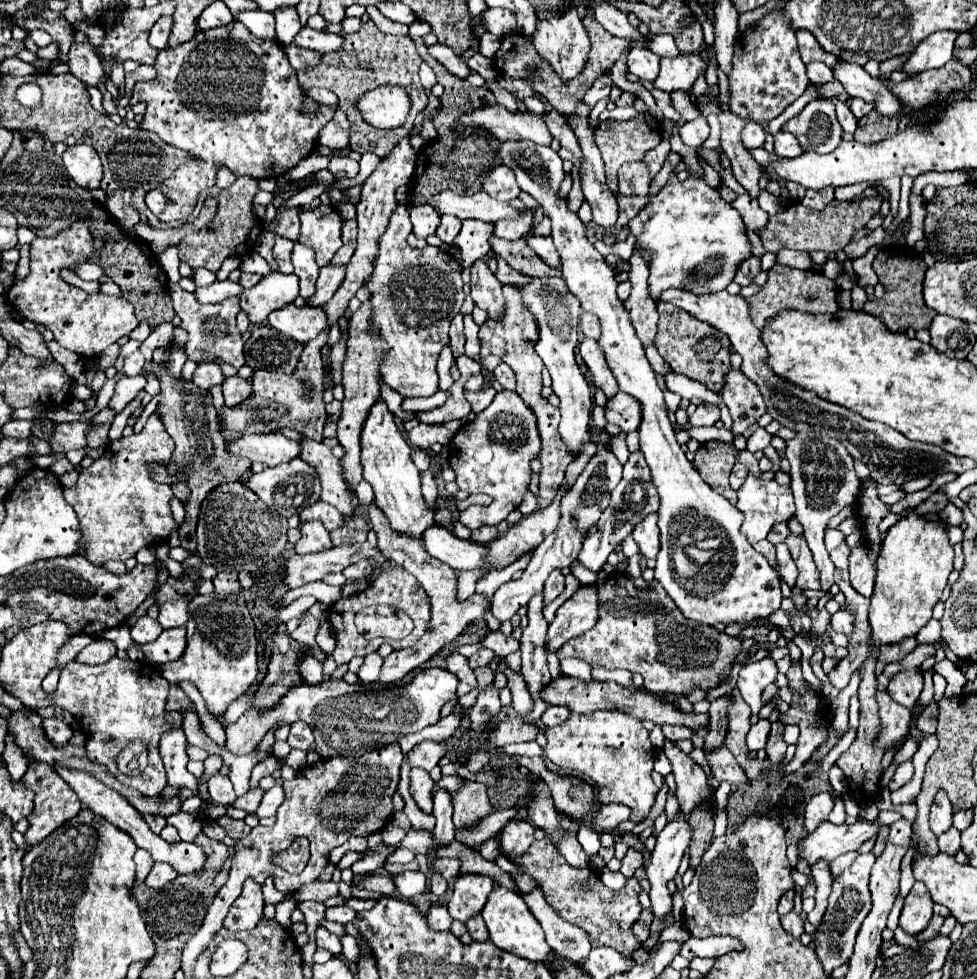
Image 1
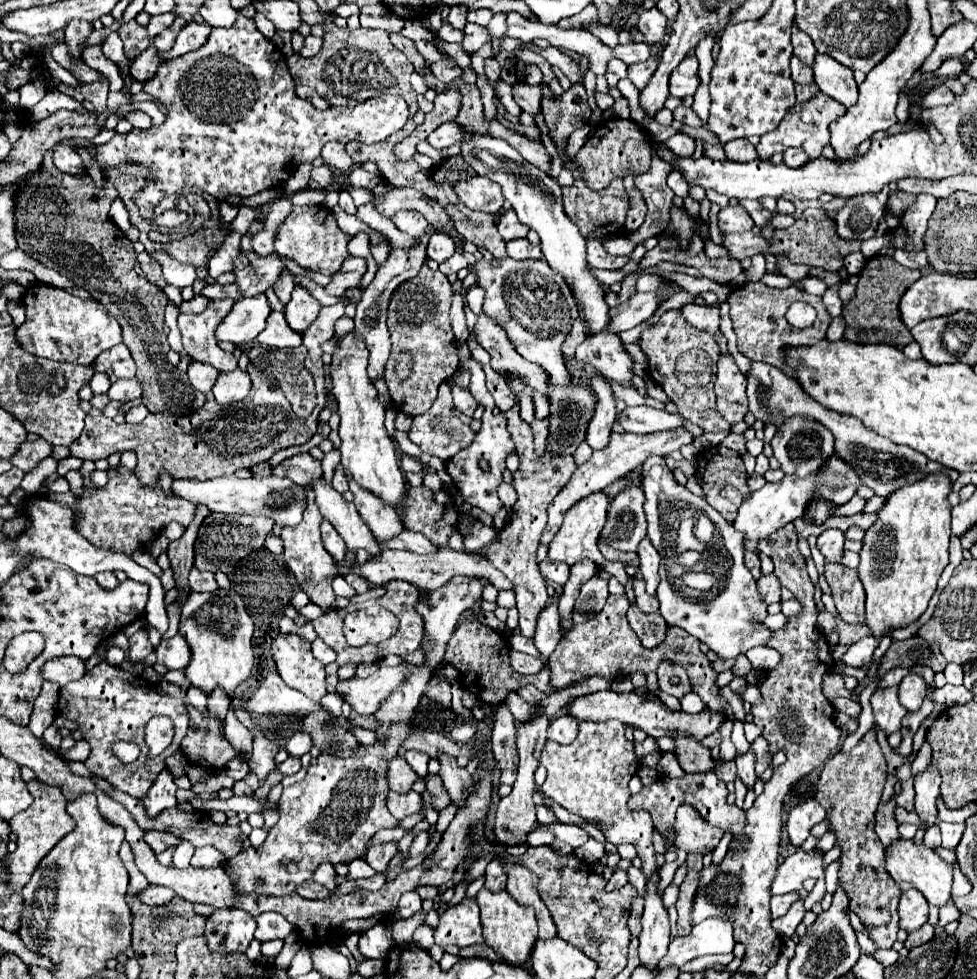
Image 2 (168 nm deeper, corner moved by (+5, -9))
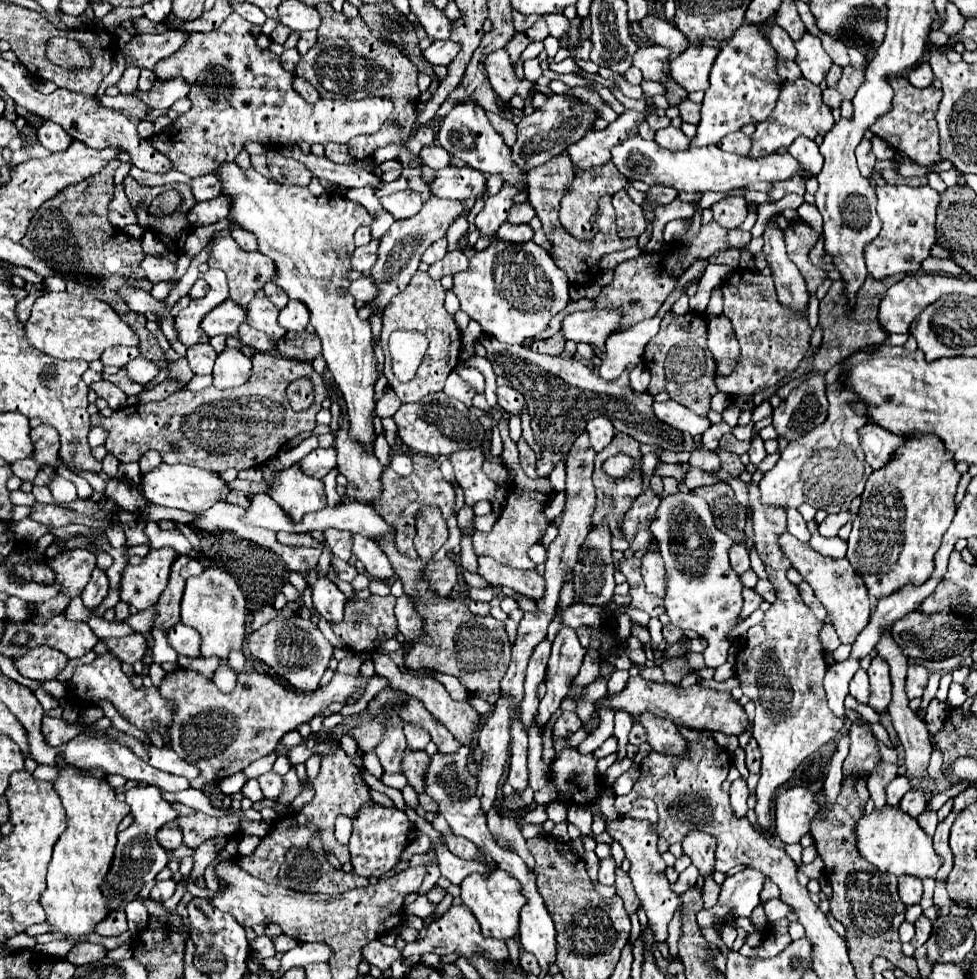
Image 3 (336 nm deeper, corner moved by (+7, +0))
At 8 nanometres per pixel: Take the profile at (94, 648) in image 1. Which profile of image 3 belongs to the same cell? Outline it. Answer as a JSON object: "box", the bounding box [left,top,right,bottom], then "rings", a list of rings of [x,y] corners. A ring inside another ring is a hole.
{"box":[13,646,69,680],"rings":[[[37,646],[13,662],[21,676],[33,680],[55,680],[67,668],[69,658],[51,646]]]}

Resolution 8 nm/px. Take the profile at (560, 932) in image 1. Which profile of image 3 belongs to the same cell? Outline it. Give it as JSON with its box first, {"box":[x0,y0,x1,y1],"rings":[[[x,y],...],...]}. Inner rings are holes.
{"box":[487,808,535,872],"rings":[[[495,808],[487,812],[487,826],[495,838],[495,842],[503,848],[503,850],[513,850],[517,852],[527,868],[533,872],[535,870],[535,860],[531,856],[531,852],[527,850],[527,844],[525,844],[525,838],[521,836],[521,830],[517,828],[517,820],[513,814],[499,814]]]}

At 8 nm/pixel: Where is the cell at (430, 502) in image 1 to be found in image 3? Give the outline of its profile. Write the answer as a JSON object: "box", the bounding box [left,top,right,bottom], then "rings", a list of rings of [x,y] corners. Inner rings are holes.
{"box":[391,454,413,476],"rings":[[[395,454],[393,460],[391,460],[391,468],[393,468],[399,476],[407,476],[407,474],[411,474],[411,470],[413,470],[411,456],[407,456],[407,454]]]}

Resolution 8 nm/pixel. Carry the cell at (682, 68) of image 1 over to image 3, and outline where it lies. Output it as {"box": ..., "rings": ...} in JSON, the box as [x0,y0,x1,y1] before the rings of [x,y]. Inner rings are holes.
{"box":[671,46,719,92],"rings":[[[709,46],[689,48],[687,52],[679,54],[671,62],[671,78],[687,92],[707,90],[709,70],[715,62],[717,52],[719,52],[717,48],[709,48]]]}

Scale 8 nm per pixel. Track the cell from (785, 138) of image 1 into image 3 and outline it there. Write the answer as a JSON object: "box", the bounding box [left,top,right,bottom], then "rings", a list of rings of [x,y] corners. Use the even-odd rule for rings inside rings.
{"box":[787,136,823,176],"rings":[[[799,136],[787,150],[789,150],[791,156],[795,156],[801,162],[801,166],[805,170],[811,170],[813,176],[819,174],[819,170],[823,166],[823,156],[819,154],[819,148],[817,148],[817,144],[813,140]]]}

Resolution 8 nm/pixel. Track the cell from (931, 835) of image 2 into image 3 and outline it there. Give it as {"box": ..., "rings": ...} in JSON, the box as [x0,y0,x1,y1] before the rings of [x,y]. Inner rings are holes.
{"box":[917,812,939,836],"rings":[[[923,812],[923,814],[917,818],[917,822],[919,822],[919,826],[923,828],[923,832],[925,832],[925,834],[933,836],[939,820],[937,820],[937,814],[935,814],[935,812]]]}

